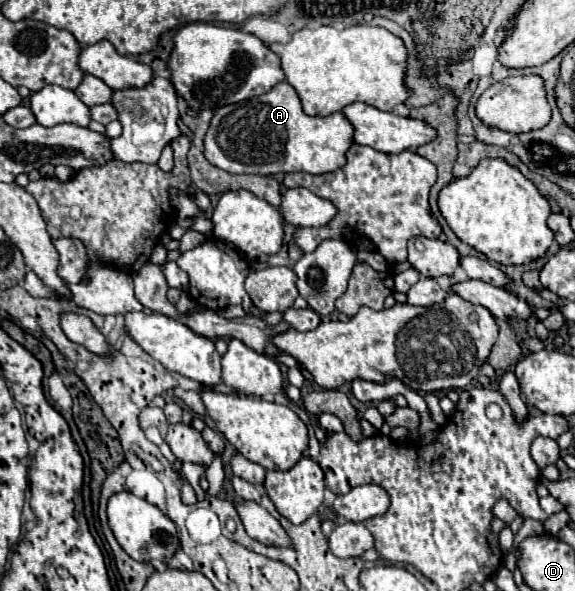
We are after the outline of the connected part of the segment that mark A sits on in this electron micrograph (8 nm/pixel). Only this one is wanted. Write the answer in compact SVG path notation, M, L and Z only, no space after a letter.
M280 82L262 96L218 108L204 136L204 156L232 174L326 174L346 164L346 150L352 144L354 126L346 122L342 112L326 118L308 116L302 110L298 92L288 82Z

